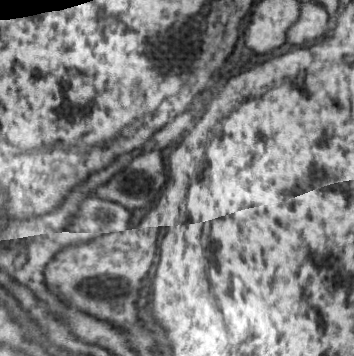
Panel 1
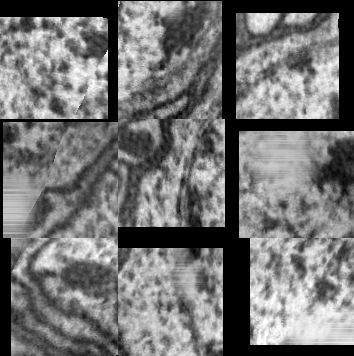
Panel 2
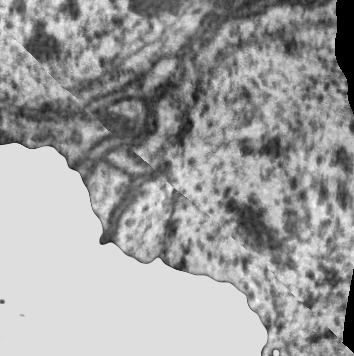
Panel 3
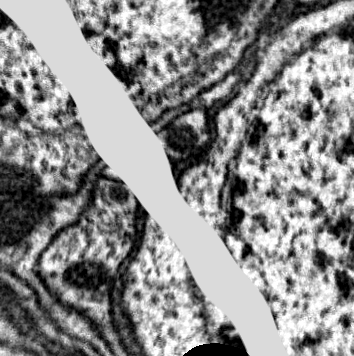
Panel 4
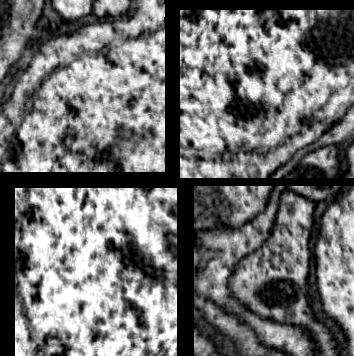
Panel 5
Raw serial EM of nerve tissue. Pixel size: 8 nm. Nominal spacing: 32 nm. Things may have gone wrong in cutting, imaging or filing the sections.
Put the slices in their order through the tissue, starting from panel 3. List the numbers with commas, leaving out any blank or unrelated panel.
3, 5, 1, 4, 2

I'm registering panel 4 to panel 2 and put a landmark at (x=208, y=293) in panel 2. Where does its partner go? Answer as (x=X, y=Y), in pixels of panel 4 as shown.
(x=253, y=258)

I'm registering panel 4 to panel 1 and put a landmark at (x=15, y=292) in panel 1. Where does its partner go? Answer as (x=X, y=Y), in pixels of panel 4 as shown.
(x=15, y=281)

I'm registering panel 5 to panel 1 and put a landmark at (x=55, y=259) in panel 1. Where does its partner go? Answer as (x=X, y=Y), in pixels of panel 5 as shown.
(x=232, y=271)

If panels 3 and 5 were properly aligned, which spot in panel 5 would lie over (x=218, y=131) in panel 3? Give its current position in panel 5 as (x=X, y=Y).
(x=49, y=148)

